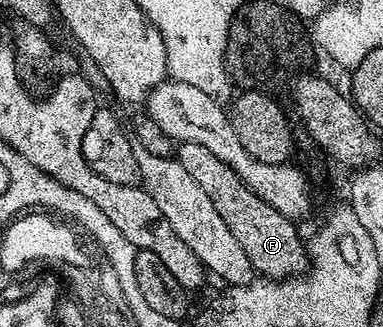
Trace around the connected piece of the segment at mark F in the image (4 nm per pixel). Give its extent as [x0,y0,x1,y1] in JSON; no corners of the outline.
[176,142,308,280]

